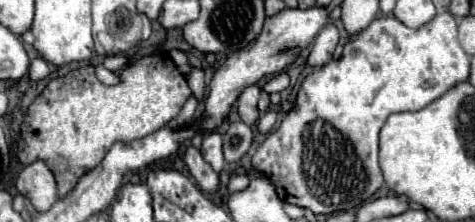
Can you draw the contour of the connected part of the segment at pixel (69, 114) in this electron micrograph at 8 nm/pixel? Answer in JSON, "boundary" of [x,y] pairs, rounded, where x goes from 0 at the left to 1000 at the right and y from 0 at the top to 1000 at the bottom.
{"boundary":[[[314,243],[255,315],[255,378],[221,387],[204,360],[200,306],[175,297],[107,360],[61,477],[44,559],[36,712],[48,739],[91,721],[116,784],[124,892],[137,892],[175,784],[196,766],[242,640],[305,622],[360,559],[402,405],[352,252]]]}

